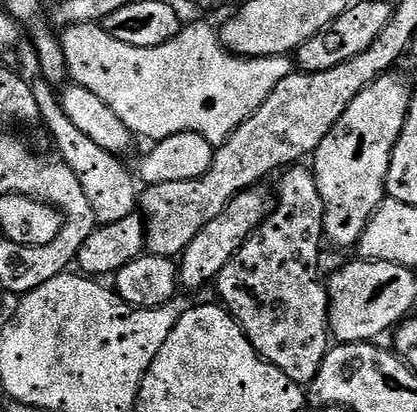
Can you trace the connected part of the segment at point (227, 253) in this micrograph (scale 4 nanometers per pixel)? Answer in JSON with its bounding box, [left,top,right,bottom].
[179,188,271,290]

